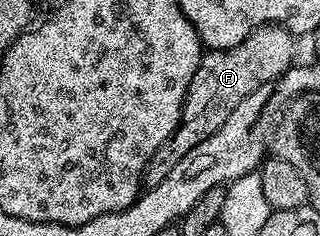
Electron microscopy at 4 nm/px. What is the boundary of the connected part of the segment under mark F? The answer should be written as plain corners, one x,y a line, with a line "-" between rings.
267,25
256,26
243,41
230,50
209,50
202,53
201,63
195,72
195,76
189,85
189,91
185,97
185,103
181,109
181,122
177,130
164,142
155,152
155,156
150,160
145,171
144,181
149,186
157,186
211,132
219,132
223,128
223,120
235,112
235,107
244,100
246,96
251,96
255,88
263,88
271,80
278,78
283,72
287,72
289,67
294,65
297,54
297,46
294,35
290,34
283,26

